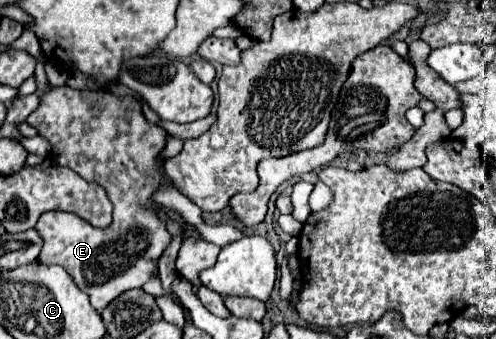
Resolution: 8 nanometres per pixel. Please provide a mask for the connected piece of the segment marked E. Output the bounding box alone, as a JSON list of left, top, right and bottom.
[26,87,170,313]

